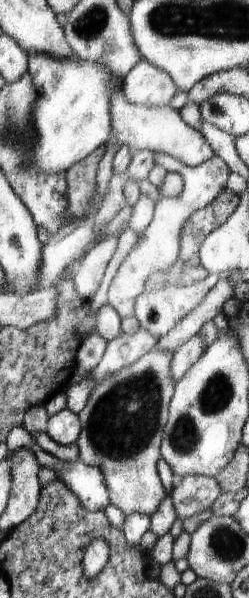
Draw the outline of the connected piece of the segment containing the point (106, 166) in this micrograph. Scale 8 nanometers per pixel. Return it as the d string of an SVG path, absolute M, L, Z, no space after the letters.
M114 90L112 98L110 98L110 116L112 116L112 131L105 146L105 153L100 160L96 169L95 183L98 187L101 202L104 201L106 190L108 190L108 182L112 178L113 159L118 152L118 148L122 146L130 147L134 152L139 150L152 150L161 152L180 160L184 165L191 167L200 166L204 162L208 162L210 158L214 158L214 150L212 150L204 135L197 129L193 128L180 117L180 112L171 105L166 106L138 106L128 102L124 92Z

